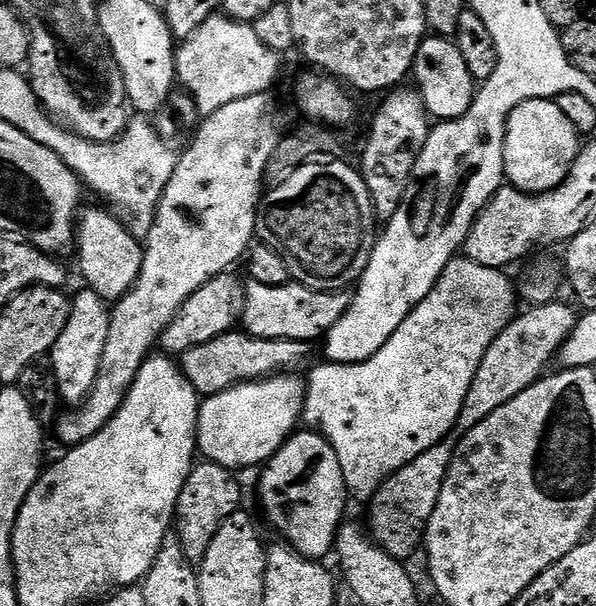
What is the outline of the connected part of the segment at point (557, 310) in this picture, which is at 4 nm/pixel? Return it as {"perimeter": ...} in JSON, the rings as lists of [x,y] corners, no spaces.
{"perimeter":[[[561,303],[538,304],[525,310],[529,312],[522,311],[491,343],[463,401],[462,412],[455,427],[458,433],[470,432],[472,428],[479,426],[479,422],[483,422],[483,418],[495,414],[499,406],[511,402],[511,398],[523,394],[523,390],[542,379],[546,371],[544,368],[549,363],[554,363],[563,342],[577,325],[578,313]]]}

